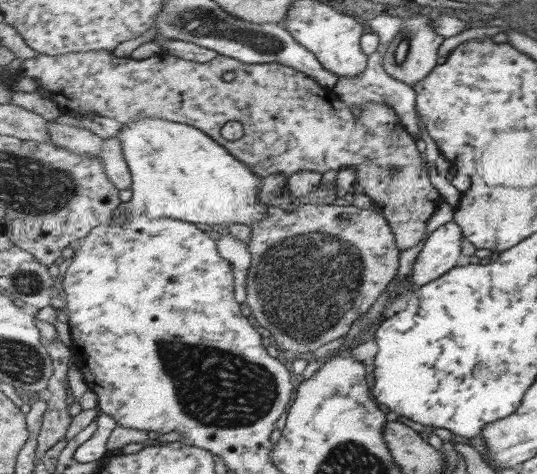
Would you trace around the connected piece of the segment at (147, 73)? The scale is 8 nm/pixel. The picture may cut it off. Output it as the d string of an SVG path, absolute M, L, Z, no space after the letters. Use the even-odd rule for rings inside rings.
M95 50L90 52L66 53L58 56L39 53L36 58L24 60L19 70L20 75L32 77L35 81L38 81L40 87L44 89L42 93L53 100L65 114L71 115L71 113L74 113L74 115L85 115L86 113L96 113L103 117L112 117L122 124L136 121L136 119L144 119L144 117L158 117L159 119L166 119L167 121L185 123L193 127L197 126L197 129L201 129L201 131L207 133L212 139L219 142L220 145L223 145L233 154L233 157L237 157L241 163L245 163L253 173L259 174L262 179L277 173L283 173L287 175L287 177L291 177L291 175L299 173L300 171L314 172L322 175L327 173L327 171L337 172L345 169L353 169L357 175L355 188L358 186L362 187L363 194L371 198L378 207L378 210L388 218L388 222L392 225L393 231L395 232L397 245L403 251L405 251L405 249L411 249L411 247L415 247L417 243L423 241L423 237L427 235L427 223L429 223L429 219L433 217L433 213L439 209L441 195L439 195L439 191L433 187L433 183L431 183L431 179L429 179L429 167L426 166L427 162L425 158L421 159L421 154L423 153L417 149L417 143L415 143L416 139L408 133L406 126L402 124L400 117L388 103L368 101L361 105L359 110L354 110L344 101L340 101L333 89L323 87L316 79L309 77L306 73L294 67L283 65L282 63L246 64L234 57L227 57L221 54L216 54L215 58L209 62L198 63L164 54L162 51L150 58L135 60L130 56L115 57L113 52L109 50ZM227 71L234 71L235 75L229 83L223 79L223 75L225 75ZM233 120L243 125L244 136L237 141L229 142L221 135L221 129L225 127L225 123L229 123L229 121Z

